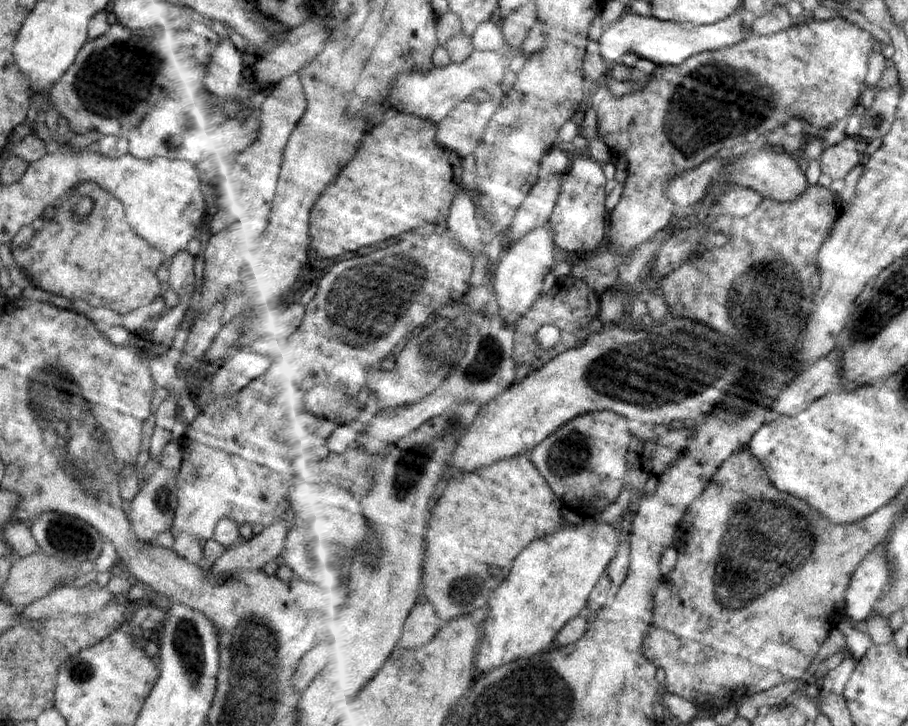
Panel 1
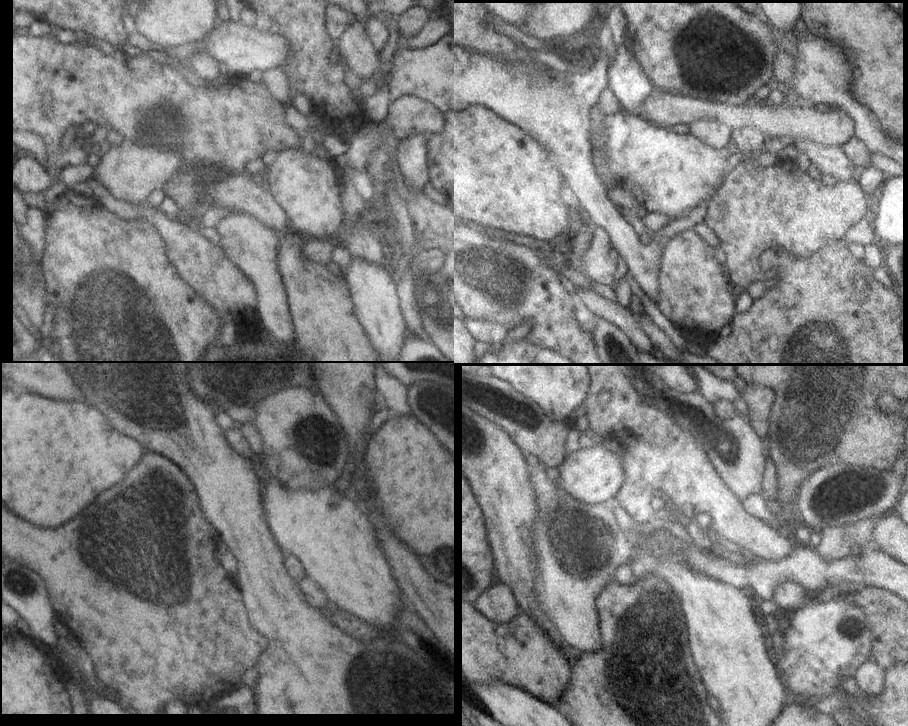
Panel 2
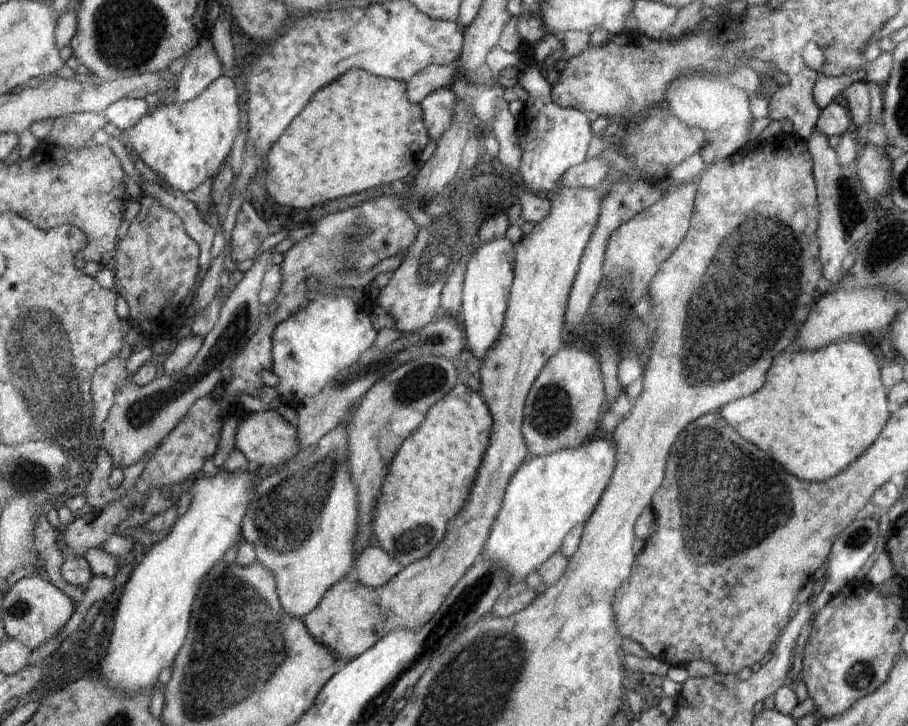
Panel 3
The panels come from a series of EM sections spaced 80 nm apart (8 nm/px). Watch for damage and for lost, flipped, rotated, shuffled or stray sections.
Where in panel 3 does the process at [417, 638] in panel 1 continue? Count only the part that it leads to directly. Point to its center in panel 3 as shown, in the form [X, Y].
[373, 569]

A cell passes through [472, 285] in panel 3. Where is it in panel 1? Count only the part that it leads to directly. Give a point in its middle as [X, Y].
[521, 273]

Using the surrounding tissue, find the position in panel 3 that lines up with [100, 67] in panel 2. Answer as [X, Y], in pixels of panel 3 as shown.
[751, 18]

